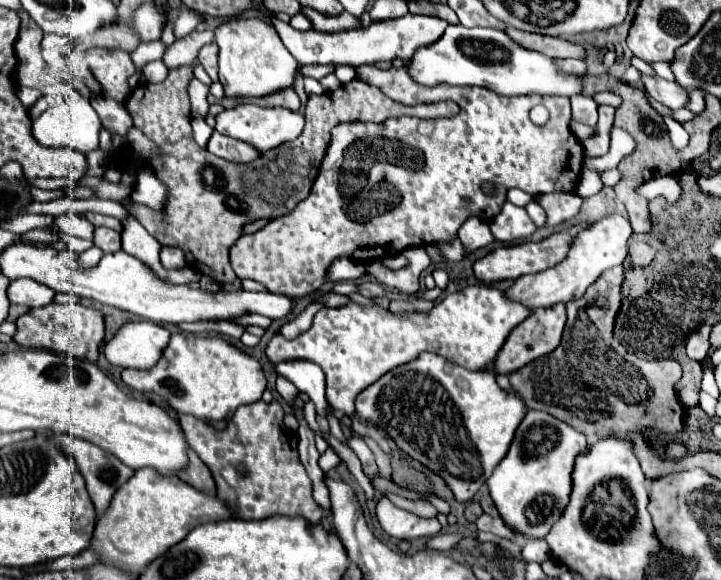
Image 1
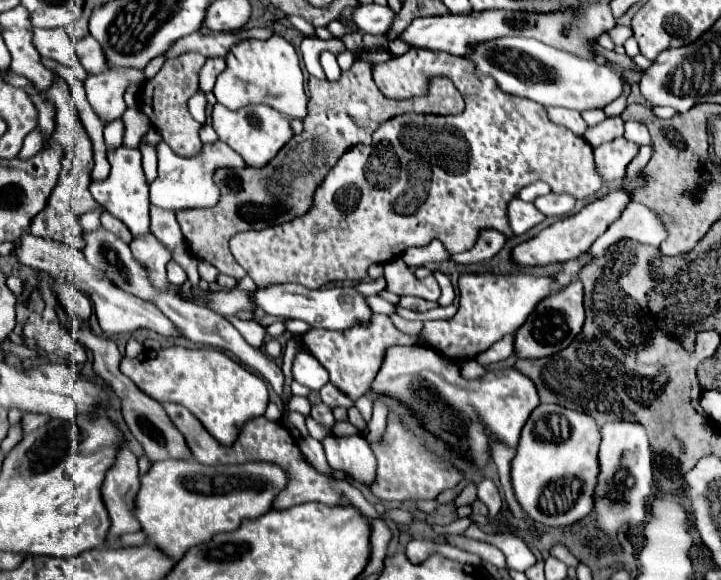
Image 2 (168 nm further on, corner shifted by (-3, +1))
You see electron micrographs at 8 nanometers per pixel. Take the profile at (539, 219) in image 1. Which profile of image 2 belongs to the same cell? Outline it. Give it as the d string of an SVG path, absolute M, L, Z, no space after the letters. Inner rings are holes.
M548 193L540 199L534 201L536 209L540 209L540 213L544 213L546 217L564 217L572 207L574 207L574 199L568 195L554 195Z

